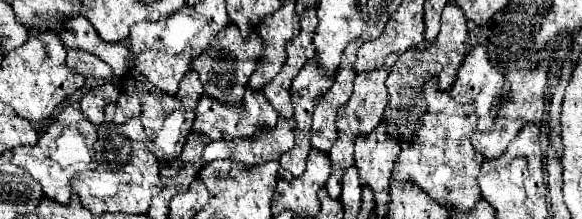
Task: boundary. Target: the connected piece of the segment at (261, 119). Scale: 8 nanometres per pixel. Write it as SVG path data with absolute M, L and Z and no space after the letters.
M249 86L245 88L245 98L243 104L237 110L225 110L223 106L217 106L217 102L213 102L211 98L201 98L197 110L195 110L197 118L193 124L193 132L197 132L199 136L205 136L209 140L237 140L237 138L251 138L257 134L259 128L275 128L277 124L277 110L273 110L273 106L269 106L269 102L265 102L261 92L253 92Z

